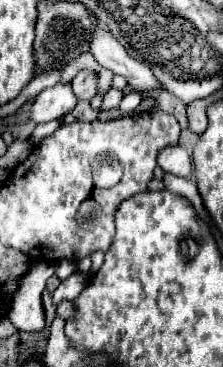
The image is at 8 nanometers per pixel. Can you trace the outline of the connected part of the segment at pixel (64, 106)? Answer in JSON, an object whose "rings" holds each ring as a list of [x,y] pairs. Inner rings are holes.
{"rings":[[[57,84],[53,88],[45,88],[31,106],[31,120],[35,124],[61,120],[67,112],[73,110],[77,98],[73,96],[71,84]]]}

